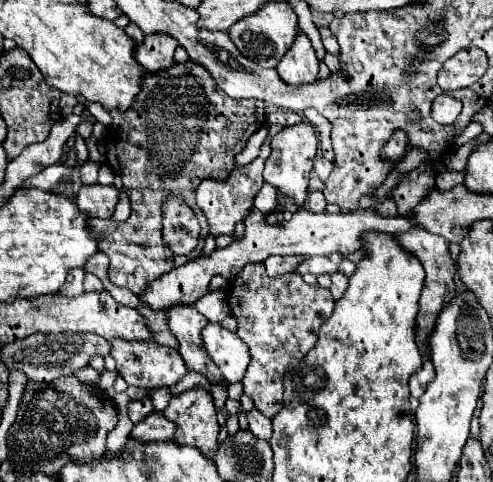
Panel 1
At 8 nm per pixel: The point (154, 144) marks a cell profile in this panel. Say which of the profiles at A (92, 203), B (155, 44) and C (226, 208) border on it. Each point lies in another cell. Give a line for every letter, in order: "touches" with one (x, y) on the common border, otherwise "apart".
A: touches (100, 218)
B: touches (162, 69)
C: touches (196, 201)

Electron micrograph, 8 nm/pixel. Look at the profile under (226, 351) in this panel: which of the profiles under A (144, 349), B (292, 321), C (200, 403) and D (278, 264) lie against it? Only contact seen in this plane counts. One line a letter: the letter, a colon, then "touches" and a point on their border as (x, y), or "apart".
A: apart
B: touches (249, 354)
C: apart
D: apart

